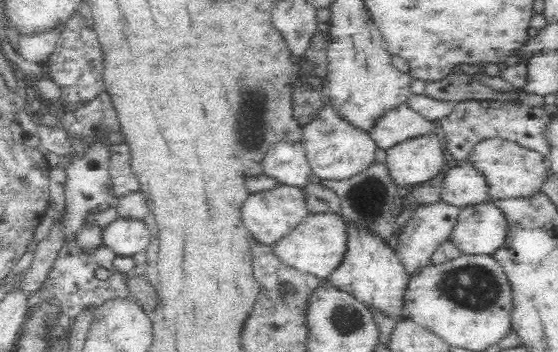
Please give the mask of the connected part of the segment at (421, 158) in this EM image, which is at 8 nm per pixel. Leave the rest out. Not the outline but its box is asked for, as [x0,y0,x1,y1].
[386,132,445,187]

